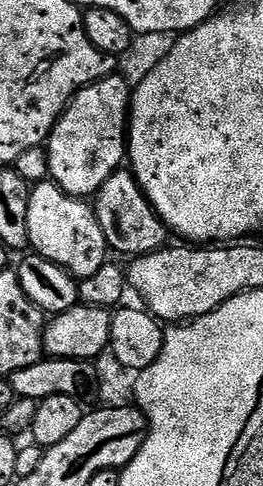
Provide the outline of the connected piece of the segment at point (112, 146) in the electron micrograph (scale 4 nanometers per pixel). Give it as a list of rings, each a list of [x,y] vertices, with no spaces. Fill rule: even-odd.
[[[115,72],[109,78],[99,78],[90,86],[85,86],[75,94],[74,99],[67,104],[65,112],[58,117],[58,123],[45,143],[50,169],[49,181],[55,182],[68,196],[89,199],[97,194],[98,189],[127,161],[128,158],[128,119],[130,117],[131,83],[126,83]]]

